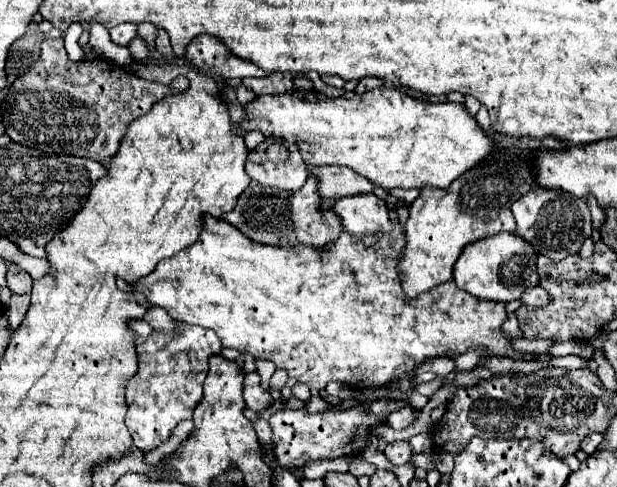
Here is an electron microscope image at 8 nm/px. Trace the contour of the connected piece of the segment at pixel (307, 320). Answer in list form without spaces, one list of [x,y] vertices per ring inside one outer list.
[[[391,209],[391,219],[393,219],[393,229],[389,233],[383,233],[383,237],[371,247],[365,247],[361,239],[357,239],[357,237],[349,235],[347,231],[343,231],[339,235],[339,239],[333,241],[333,245],[327,245],[325,249],[313,249],[309,245],[295,245],[295,247],[271,247],[271,245],[267,245],[265,247],[261,243],[249,241],[249,237],[245,237],[239,229],[229,225],[225,219],[205,217],[205,225],[203,225],[203,233],[201,233],[199,241],[195,245],[183,249],[175,257],[163,259],[161,265],[157,265],[153,273],[149,273],[147,277],[143,277],[135,285],[131,285],[131,291],[143,293],[151,305],[163,307],[175,321],[213,329],[217,333],[217,337],[221,339],[223,347],[235,347],[239,353],[249,353],[255,359],[273,361],[277,369],[285,369],[289,373],[289,377],[295,377],[299,383],[305,383],[309,389],[325,389],[325,385],[331,383],[331,381],[339,381],[339,383],[349,385],[353,389],[383,387],[383,385],[387,385],[395,379],[411,379],[411,373],[415,371],[415,367],[421,365],[427,357],[455,359],[455,357],[463,355],[467,349],[485,349],[487,353],[483,357],[509,357],[509,359],[525,359],[525,361],[531,361],[531,359],[537,357],[537,355],[515,351],[513,345],[511,345],[511,339],[507,339],[503,335],[503,323],[507,321],[505,303],[477,299],[477,297],[469,295],[467,291],[459,289],[455,285],[455,281],[447,281],[443,285],[437,285],[437,289],[431,289],[429,293],[421,293],[413,299],[405,297],[405,291],[403,291],[401,279],[399,279],[399,271],[397,271],[397,263],[403,257],[403,249],[405,249],[405,229],[399,223],[397,209]]]

